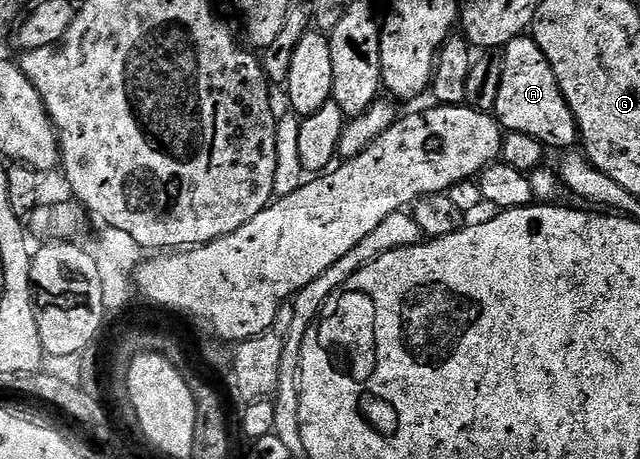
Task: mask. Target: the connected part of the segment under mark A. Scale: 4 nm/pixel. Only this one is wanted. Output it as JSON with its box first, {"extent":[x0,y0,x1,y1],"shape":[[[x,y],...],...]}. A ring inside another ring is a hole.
{"extent":[494,35,577,148],"shape":[[[531,35],[514,38],[503,49],[504,77],[498,90],[494,115],[501,129],[533,136],[541,144],[552,148],[568,148],[577,143],[576,119],[560,89],[551,62],[542,54]]]}

